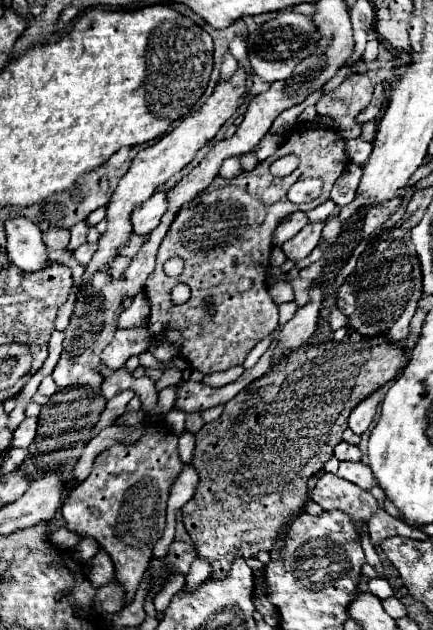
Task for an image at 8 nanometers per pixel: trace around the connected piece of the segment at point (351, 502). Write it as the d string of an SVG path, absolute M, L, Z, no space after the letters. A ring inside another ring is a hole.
M323 474L317 482L317 486L311 492L311 498L323 508L323 510L343 510L349 514L357 526L357 532L361 530L361 522L367 522L369 516L379 508L377 500L363 488L353 486L345 482L343 478L335 474Z

